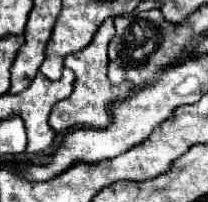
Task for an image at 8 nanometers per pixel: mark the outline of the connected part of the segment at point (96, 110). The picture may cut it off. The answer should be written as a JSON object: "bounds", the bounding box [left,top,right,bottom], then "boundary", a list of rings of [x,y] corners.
{"bounds":[50,16,134,130],"boundary":[[[114,16],[106,18],[104,24],[98,28],[96,38],[90,42],[90,46],[68,54],[64,58],[64,66],[74,70],[76,74],[76,82],[74,82],[74,90],[68,98],[56,102],[56,106],[52,108],[50,114],[50,126],[54,130],[68,130],[74,126],[106,126],[106,122],[110,122],[110,102],[118,100],[118,98],[126,98],[128,92],[134,90],[132,82],[122,82],[122,84],[112,84],[106,76],[108,70],[108,44],[112,40],[112,36],[116,34],[114,28]]]}

